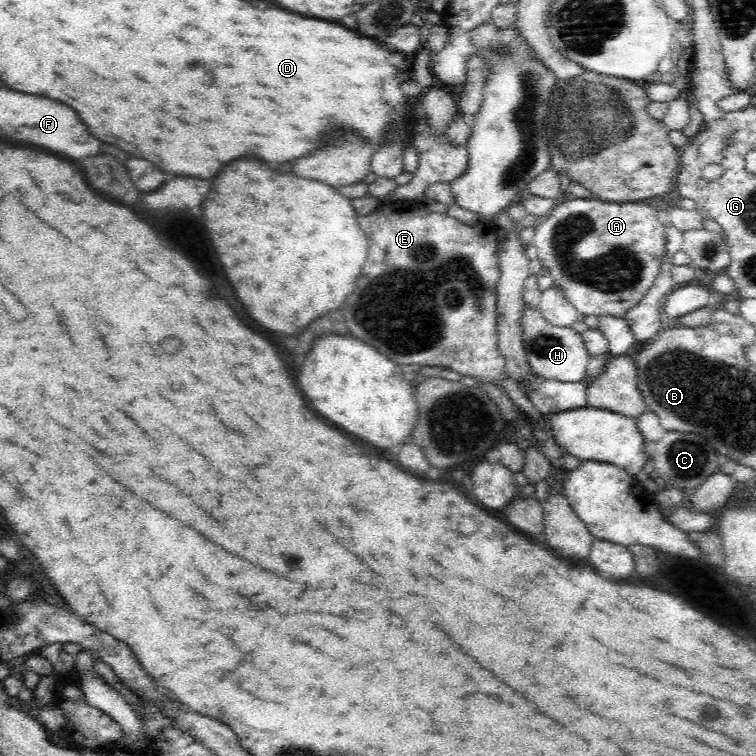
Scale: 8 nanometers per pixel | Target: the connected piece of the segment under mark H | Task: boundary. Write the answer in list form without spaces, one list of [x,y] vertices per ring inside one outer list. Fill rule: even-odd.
[[[527,306],[523,314],[521,324],[524,330],[524,348],[533,373],[546,380],[584,382],[590,355],[583,336],[578,335],[571,327],[558,327],[548,323],[542,317],[540,308],[534,309]]]

